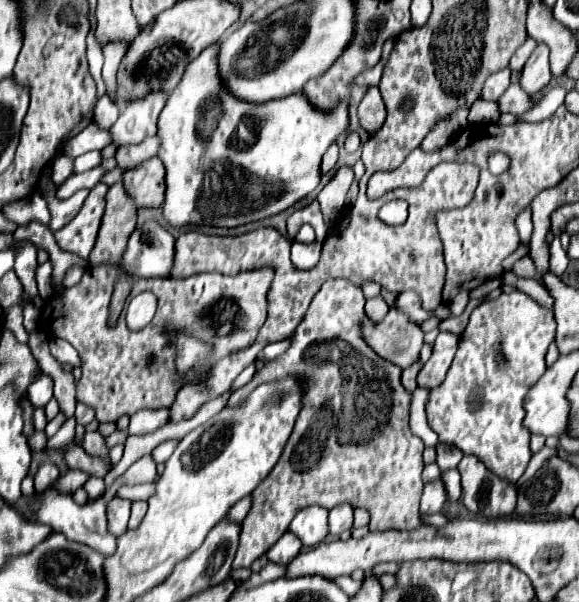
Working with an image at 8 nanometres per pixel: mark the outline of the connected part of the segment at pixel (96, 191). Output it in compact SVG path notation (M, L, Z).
M97 183L89 191L79 213L65 227L55 231L55 239L63 251L77 253L83 259L89 257L89 253L95 245L101 215L105 209L105 193L107 193L107 185Z

